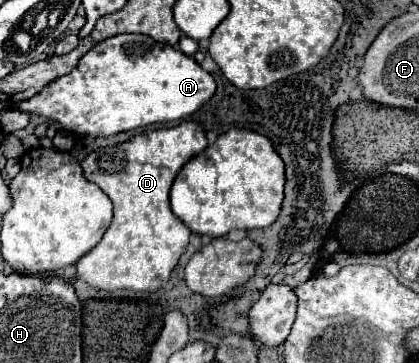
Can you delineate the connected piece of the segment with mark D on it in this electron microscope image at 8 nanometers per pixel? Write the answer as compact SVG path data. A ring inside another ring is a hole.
M185 121L177 127L167 127L167 129L163 127L163 129L139 133L131 141L97 149L85 157L85 161L81 163L85 177L95 185L99 185L115 207L113 221L105 231L103 239L99 241L99 245L95 245L89 253L85 253L77 261L77 275L85 283L101 291L119 291L119 289L157 291L167 285L169 275L175 269L179 257L185 253L191 235L191 231L173 215L169 207L169 191L179 169L183 169L183 165L191 161L195 155L199 155L205 147L207 147L207 139L203 127L193 121Z

